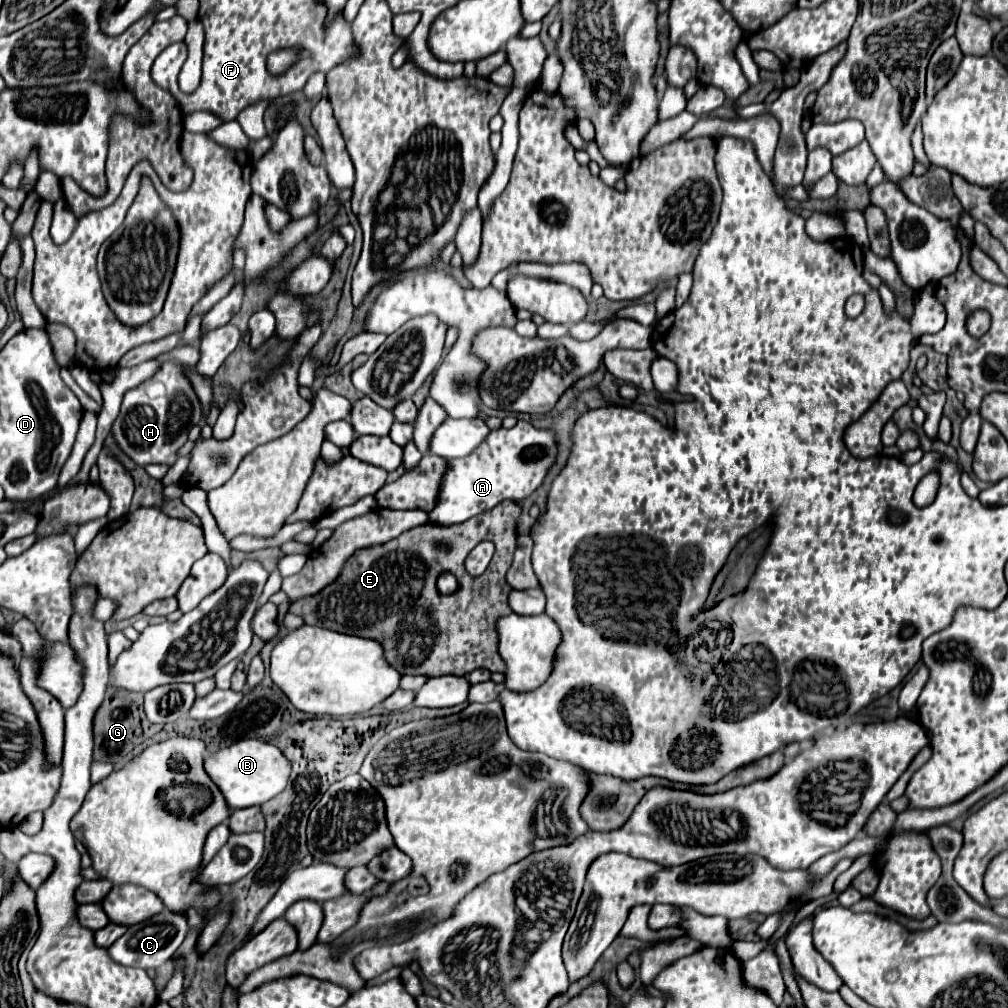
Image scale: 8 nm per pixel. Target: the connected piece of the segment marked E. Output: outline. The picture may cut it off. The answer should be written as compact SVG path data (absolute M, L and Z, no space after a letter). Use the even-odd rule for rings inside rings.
M502 501L496 509L482 513L480 517L472 517L460 525L420 525L414 527L400 537L376 545L370 549L360 549L346 563L340 577L316 593L302 601L290 603L290 613L300 615L308 625L318 625L324 629L332 629L338 633L372 637L382 643L386 659L398 669L402 675L462 675L466 677L470 671L478 667L486 667L492 673L504 671L504 659L498 653L498 629L496 621L504 615L510 615L512 609L508 605L508 595L512 587L506 581L506 573L512 565L514 551L518 547L518 517L522 509L514 501ZM482 541L492 541L496 545L494 559L482 577L470 577L464 569L466 555ZM442 571L452 571L460 583L454 595L440 595L436 591L436 577Z

